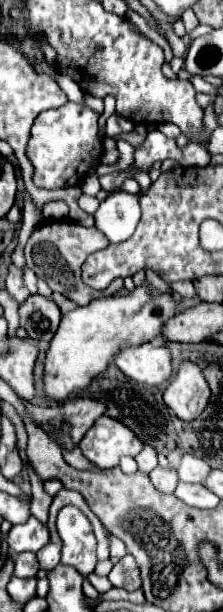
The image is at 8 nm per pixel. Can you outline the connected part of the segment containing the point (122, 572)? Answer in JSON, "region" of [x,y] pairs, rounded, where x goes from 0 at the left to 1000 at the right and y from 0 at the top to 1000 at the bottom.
{"region":[[[561,907],[543,917],[525,917],[480,940],[507,959],[543,959],[561,966],[614,966],[632,962],[632,943],[623,943],[623,923],[587,907]]]}

